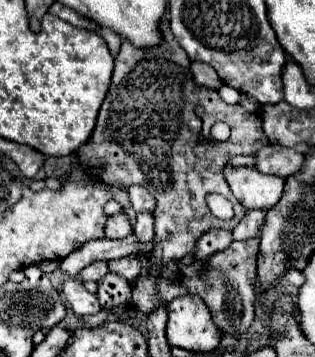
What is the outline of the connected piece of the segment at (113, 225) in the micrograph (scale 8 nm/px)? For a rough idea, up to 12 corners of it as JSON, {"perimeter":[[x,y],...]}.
{"perimeter":[[124,213],[106,221],[108,239],[124,239],[132,225]]}

